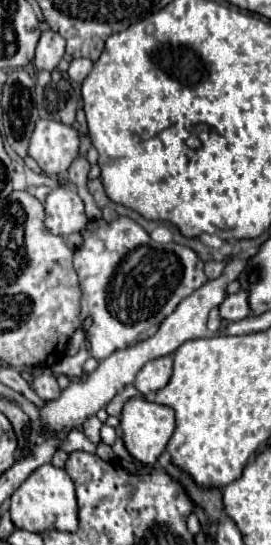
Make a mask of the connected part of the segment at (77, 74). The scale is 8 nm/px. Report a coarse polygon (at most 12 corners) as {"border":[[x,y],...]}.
{"border":[[73,59],[67,77],[81,83],[93,67],[91,59]]}

